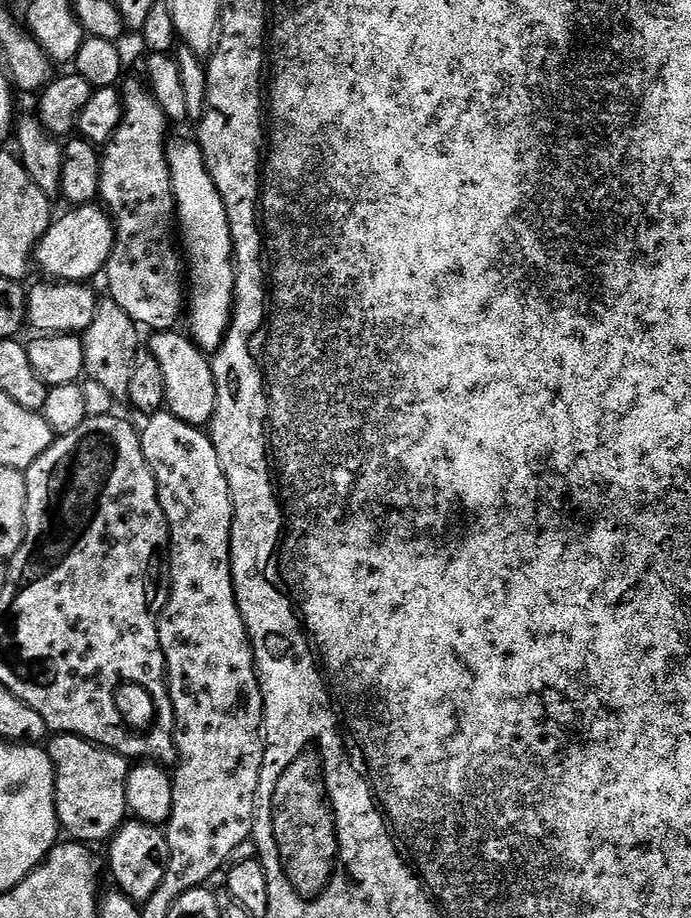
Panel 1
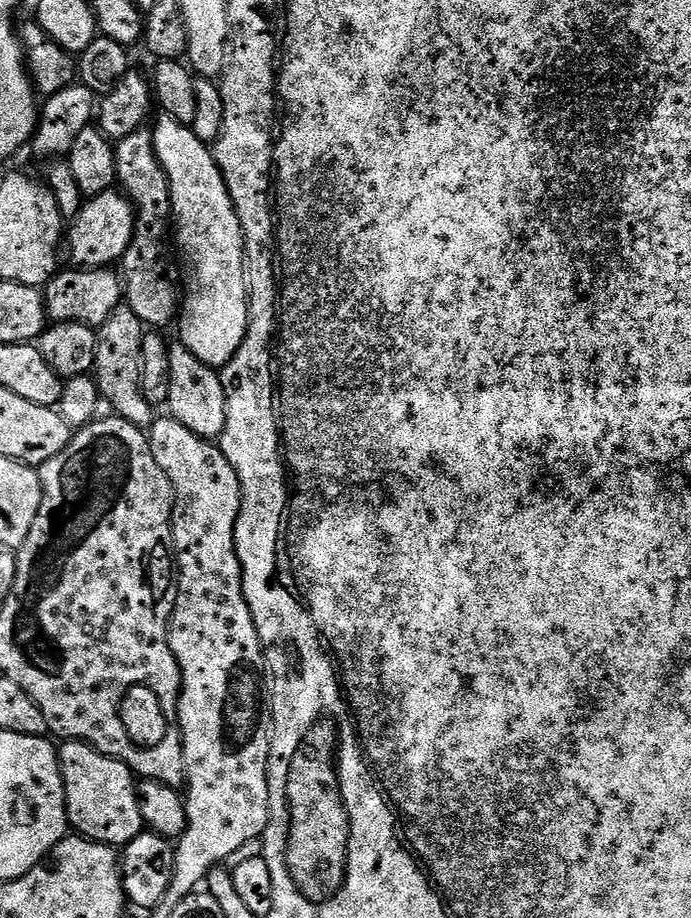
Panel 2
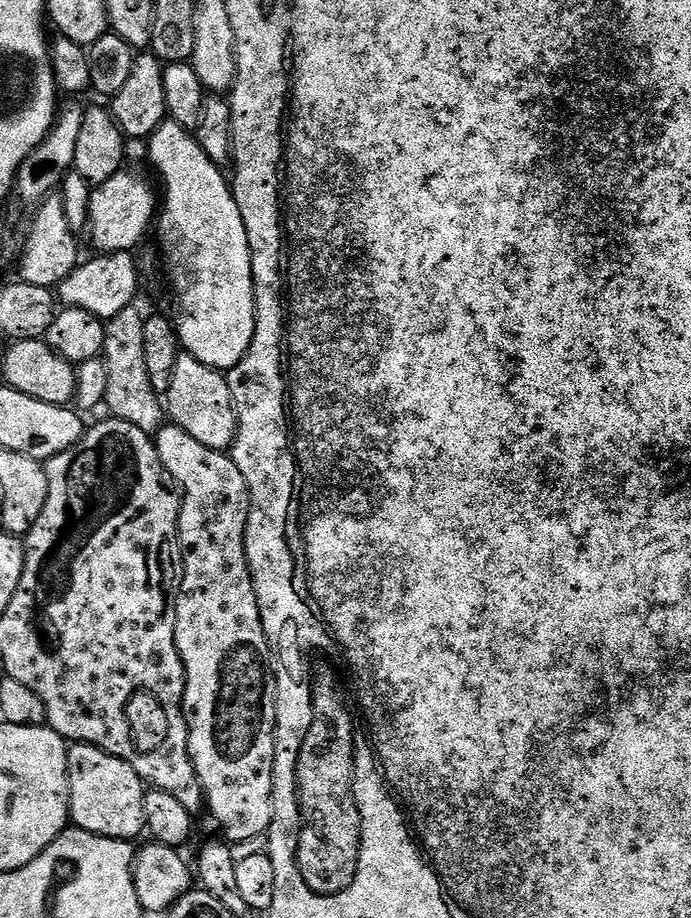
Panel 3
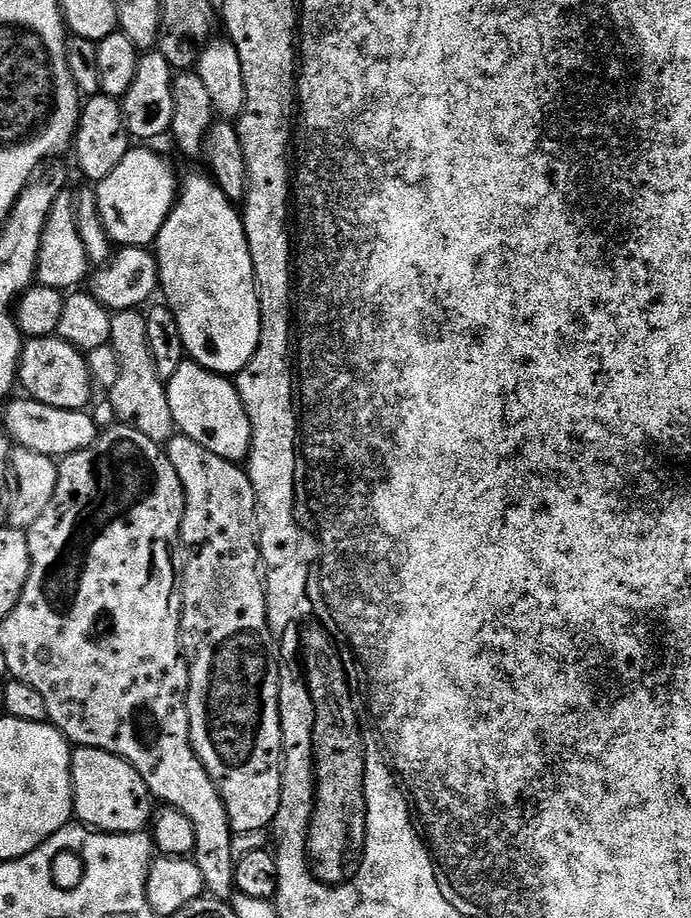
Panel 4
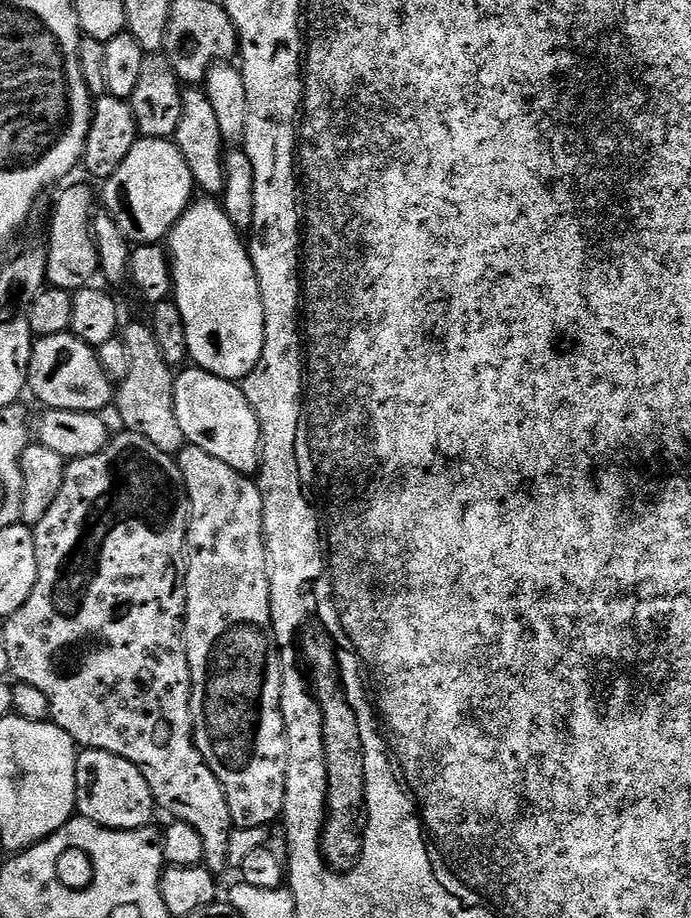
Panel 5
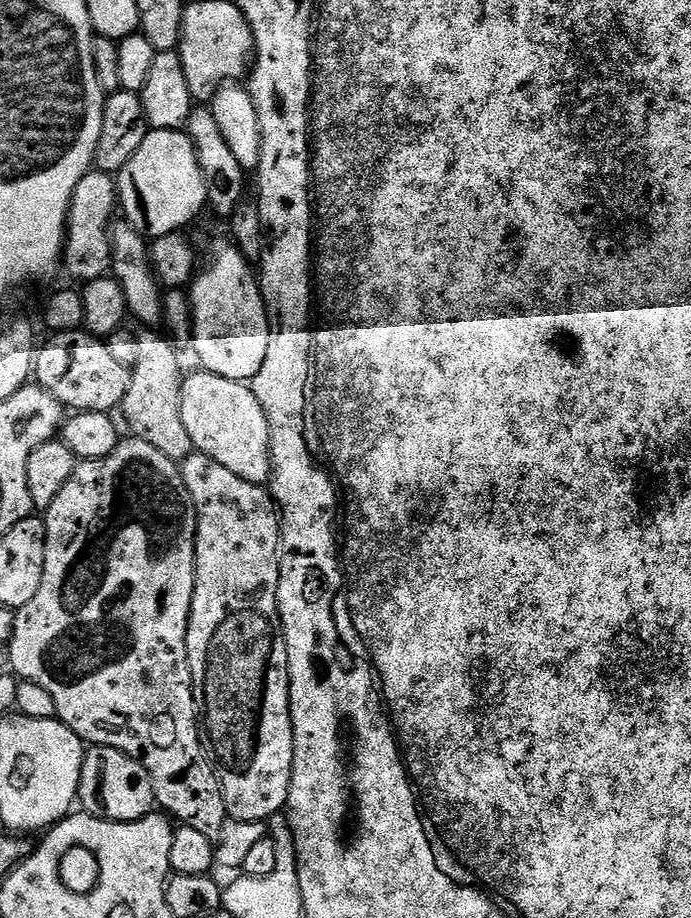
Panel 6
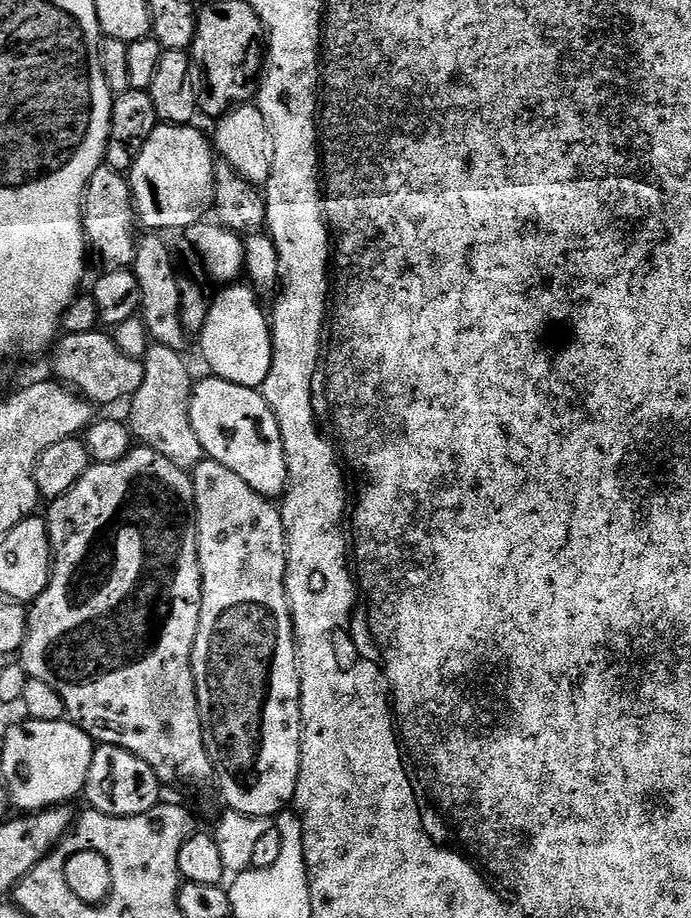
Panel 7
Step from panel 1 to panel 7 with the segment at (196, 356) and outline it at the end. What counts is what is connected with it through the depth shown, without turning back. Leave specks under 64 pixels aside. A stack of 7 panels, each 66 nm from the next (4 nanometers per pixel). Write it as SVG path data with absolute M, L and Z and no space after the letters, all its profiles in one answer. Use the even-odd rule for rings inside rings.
M207 378L192 389L190 402L190 422L194 426L194 434L198 434L198 442L202 442L205 457L222 462L226 470L234 470L246 486L250 486L258 494L269 498L283 497L288 487L288 463L286 450L282 442L282 430L278 426L278 418L270 410L264 400L263 391L238 386L229 380Z

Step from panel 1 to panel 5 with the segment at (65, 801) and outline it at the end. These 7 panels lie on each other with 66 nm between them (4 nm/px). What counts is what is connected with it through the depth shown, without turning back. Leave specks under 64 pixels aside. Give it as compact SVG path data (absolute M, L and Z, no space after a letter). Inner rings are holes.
M85 748L76 758L76 812L103 828L134 830L153 823L156 799L142 778L142 770L118 754Z

